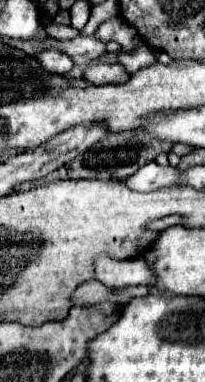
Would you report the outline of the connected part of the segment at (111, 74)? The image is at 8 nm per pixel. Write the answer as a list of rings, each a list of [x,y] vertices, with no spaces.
[[[90,63],[86,67],[86,73],[84,73],[86,81],[90,83],[124,83],[130,79],[130,73],[126,73],[126,69],[120,65],[120,63]]]

